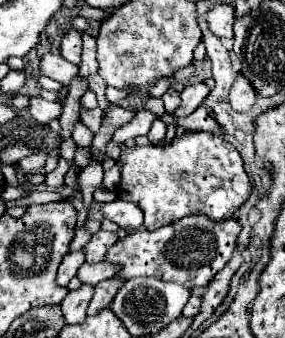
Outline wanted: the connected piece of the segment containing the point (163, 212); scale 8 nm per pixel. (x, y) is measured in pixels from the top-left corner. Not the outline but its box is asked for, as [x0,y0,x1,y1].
[117,132,253,230]

